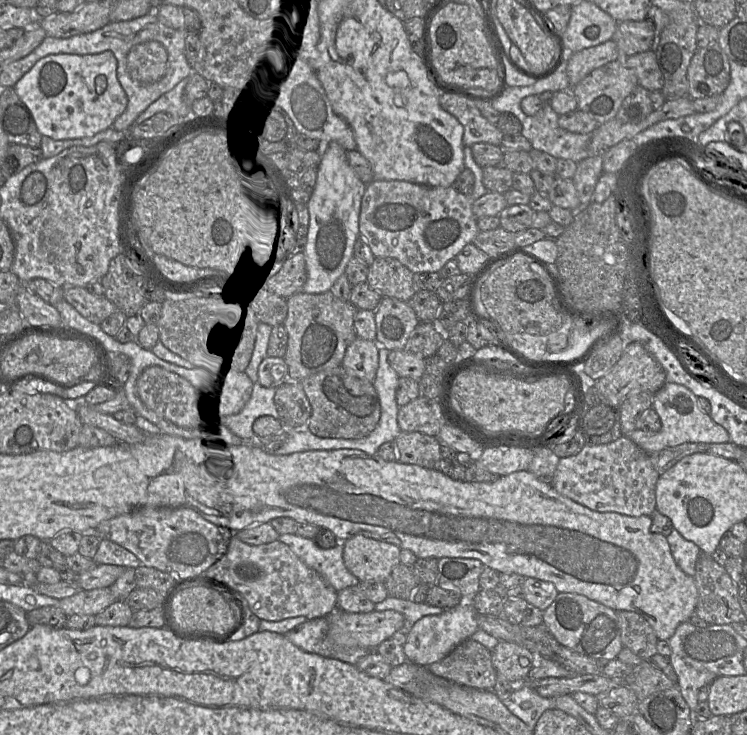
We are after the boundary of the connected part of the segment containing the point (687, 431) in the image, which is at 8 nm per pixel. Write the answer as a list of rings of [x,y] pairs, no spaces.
[[[666,382],[653,395],[652,408],[661,420],[661,429],[659,431],[651,432],[635,429],[629,434],[624,434],[646,453],[655,453],[686,442],[722,443],[731,441],[727,430],[717,424],[710,415],[701,409],[698,397],[684,385]]]

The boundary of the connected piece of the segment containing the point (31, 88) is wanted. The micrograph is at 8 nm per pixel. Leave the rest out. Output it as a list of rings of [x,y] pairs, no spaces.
[[[111,51],[47,55],[13,88],[31,112],[40,134],[53,140],[92,137],[111,127],[128,103],[117,78],[117,60]]]

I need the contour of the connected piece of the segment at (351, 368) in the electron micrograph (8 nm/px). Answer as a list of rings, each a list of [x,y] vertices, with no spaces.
[[[357,337],[347,347],[341,365],[348,374],[373,383],[379,366],[376,342]]]

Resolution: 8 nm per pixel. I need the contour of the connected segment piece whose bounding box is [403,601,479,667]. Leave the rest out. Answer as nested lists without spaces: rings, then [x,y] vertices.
[[[470,602],[444,610],[441,614],[427,615],[415,622],[411,627],[403,651],[407,662],[419,666],[429,666],[445,658],[455,647],[470,637],[479,629],[477,613]]]

